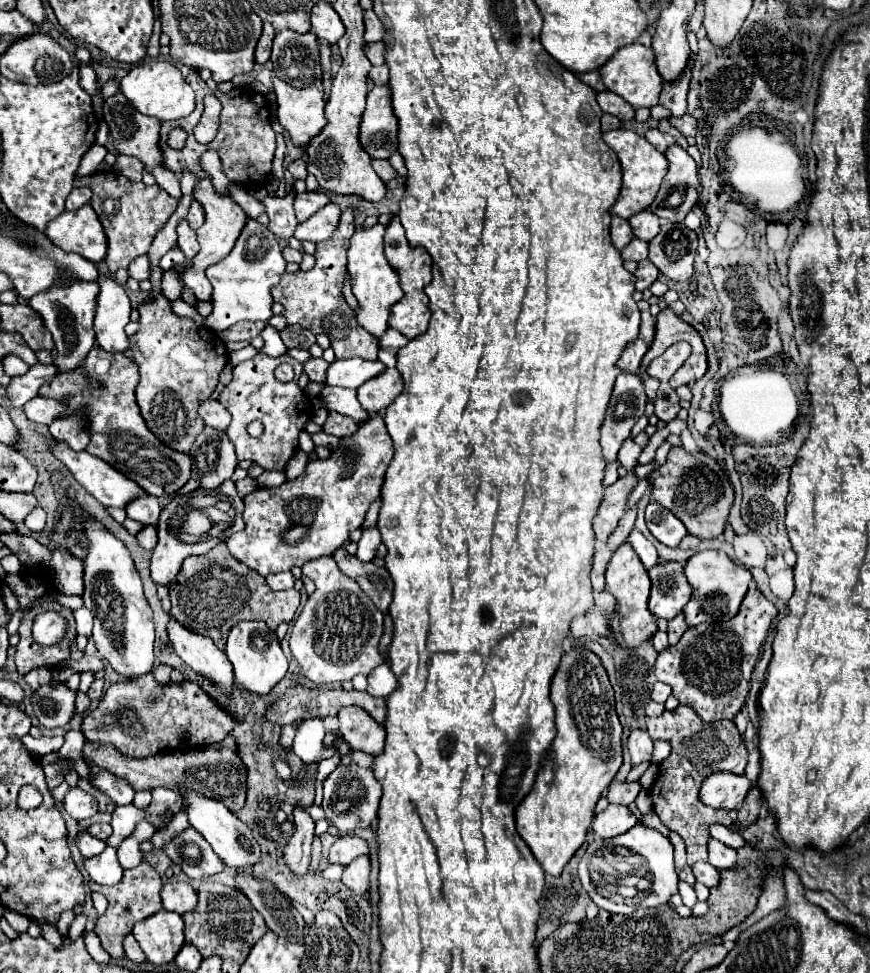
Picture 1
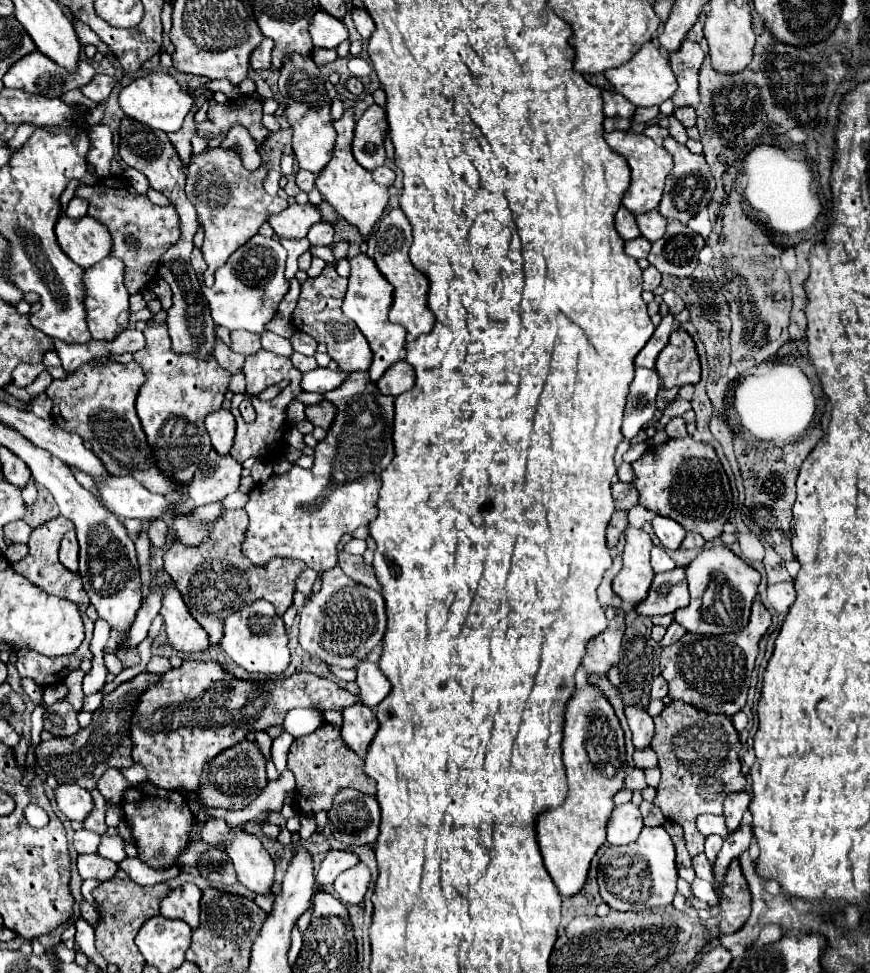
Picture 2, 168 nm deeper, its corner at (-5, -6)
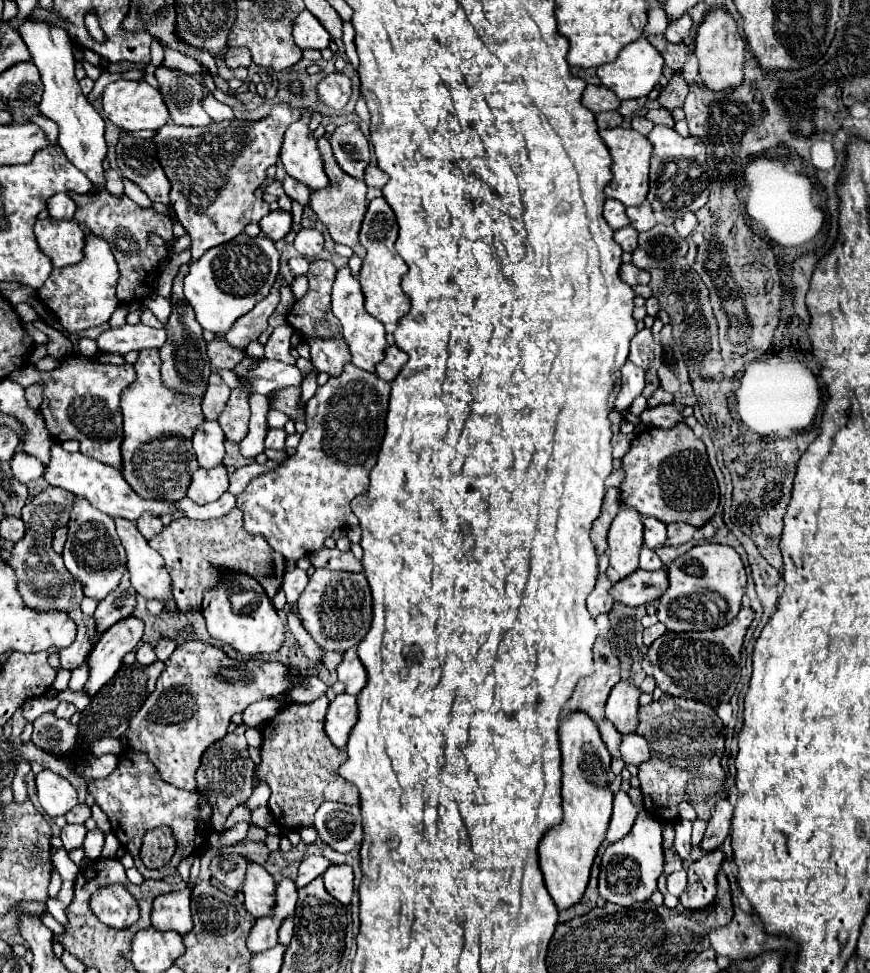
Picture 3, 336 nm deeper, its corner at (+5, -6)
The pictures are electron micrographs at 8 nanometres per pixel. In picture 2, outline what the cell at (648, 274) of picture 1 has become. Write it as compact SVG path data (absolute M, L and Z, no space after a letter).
M647 267L645 271L643 271L643 289L645 291L655 291L657 287L659 287L659 283L661 283L661 273L655 269L655 267Z

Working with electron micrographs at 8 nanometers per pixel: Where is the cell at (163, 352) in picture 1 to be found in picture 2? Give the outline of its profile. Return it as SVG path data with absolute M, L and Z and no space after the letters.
M147 321L147 329L143 333L147 337L147 345L133 353L133 359L143 367L147 377L137 395L137 415L159 467L169 475L175 475L179 483L187 485L195 467L199 467L203 455L211 449L203 421L209 413L221 409L231 373L223 369L213 355L199 359L195 355L175 353L165 321Z

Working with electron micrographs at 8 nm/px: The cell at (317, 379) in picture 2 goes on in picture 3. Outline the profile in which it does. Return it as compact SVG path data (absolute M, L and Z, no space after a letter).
M261 359L253 363L247 373L247 381L257 393L271 393L281 387L293 387L303 383L303 373L295 365L287 365L275 359Z

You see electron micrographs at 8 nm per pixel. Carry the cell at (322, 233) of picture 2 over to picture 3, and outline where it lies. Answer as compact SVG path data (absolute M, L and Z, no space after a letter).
M299 229L295 237L295 249L309 259L315 259L323 253L323 235L317 229Z

